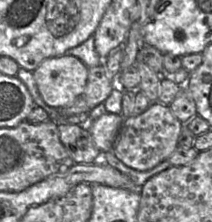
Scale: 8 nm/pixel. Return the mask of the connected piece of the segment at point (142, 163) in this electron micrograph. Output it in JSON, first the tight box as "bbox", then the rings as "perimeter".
{"bbox":[113,103,183,171],"perimeter":[[[151,103],[141,114],[124,119],[113,146],[113,153],[126,166],[137,171],[148,171],[166,161],[174,152],[183,126],[173,115],[169,105]]]}

